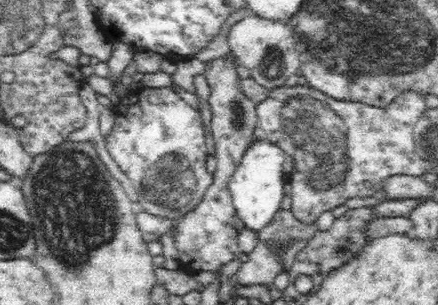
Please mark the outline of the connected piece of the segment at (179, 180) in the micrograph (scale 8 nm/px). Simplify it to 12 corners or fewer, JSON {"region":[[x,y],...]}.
{"region":[[143,87],[105,146],[148,214],[181,219],[215,183],[199,110]]}

